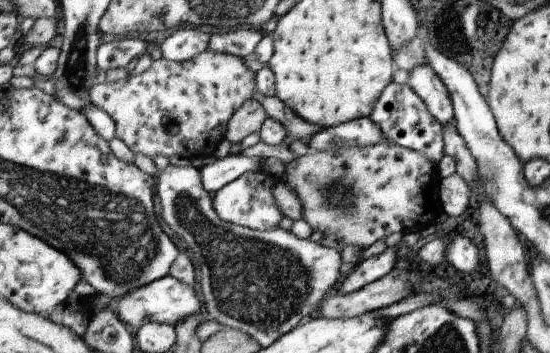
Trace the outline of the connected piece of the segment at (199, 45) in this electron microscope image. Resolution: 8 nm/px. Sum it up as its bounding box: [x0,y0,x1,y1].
[160,27,212,62]

